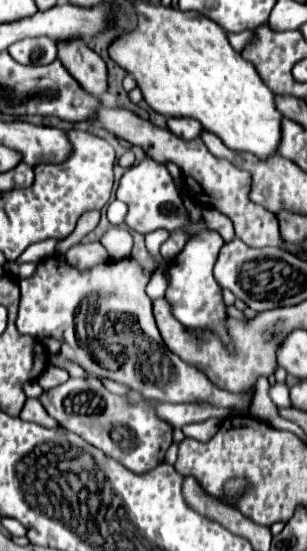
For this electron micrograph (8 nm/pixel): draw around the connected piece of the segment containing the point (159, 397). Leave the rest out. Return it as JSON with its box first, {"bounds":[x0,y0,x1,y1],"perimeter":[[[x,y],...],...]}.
{"bounds":[17,254,249,408],"perimeter":[[[53,254],[41,260],[35,268],[35,274],[19,280],[21,302],[17,314],[17,330],[21,334],[33,336],[37,340],[45,336],[53,336],[61,342],[59,354],[75,364],[79,364],[87,374],[97,378],[109,378],[119,382],[135,392],[139,392],[145,400],[171,402],[171,404],[189,404],[189,402],[207,402],[215,408],[243,408],[249,404],[249,398],[243,394],[231,394],[227,390],[217,388],[211,380],[193,364],[183,362],[177,354],[173,354],[159,336],[155,326],[155,318],[151,312],[151,298],[145,294],[145,286],[149,276],[143,266],[135,258],[111,260],[105,264],[97,264],[89,270],[79,270],[67,264],[63,254]]]}

